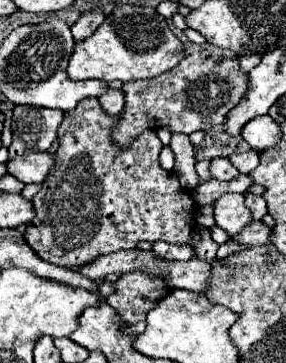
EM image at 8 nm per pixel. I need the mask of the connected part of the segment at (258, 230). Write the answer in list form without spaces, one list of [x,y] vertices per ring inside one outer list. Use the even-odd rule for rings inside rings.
[[[253,222],[247,224],[239,234],[235,234],[231,240],[237,242],[243,248],[255,248],[257,244],[265,244],[269,242],[269,228],[263,222]]]

